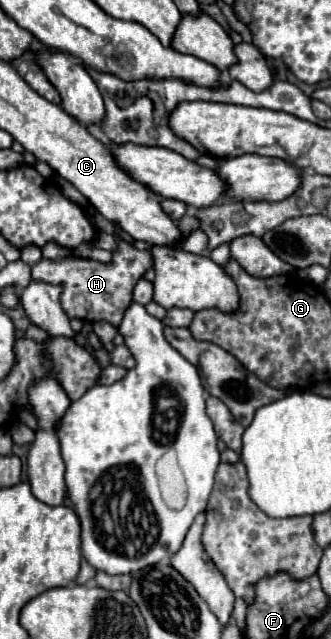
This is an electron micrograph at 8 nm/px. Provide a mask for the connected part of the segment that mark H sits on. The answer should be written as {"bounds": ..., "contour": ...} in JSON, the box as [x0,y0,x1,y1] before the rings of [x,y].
{"bounds":[32,234,154,326],"contour":[[[114,234],[116,250],[112,252],[112,262],[104,264],[90,258],[78,258],[78,256],[66,256],[62,260],[48,260],[42,258],[32,266],[32,278],[42,278],[42,282],[60,286],[60,304],[68,318],[80,318],[84,322],[98,322],[106,320],[114,326],[118,326],[124,318],[126,308],[132,302],[132,290],[134,284],[142,278],[146,270],[154,266],[152,252],[150,250],[136,250],[132,244],[122,240],[118,234]]]}

